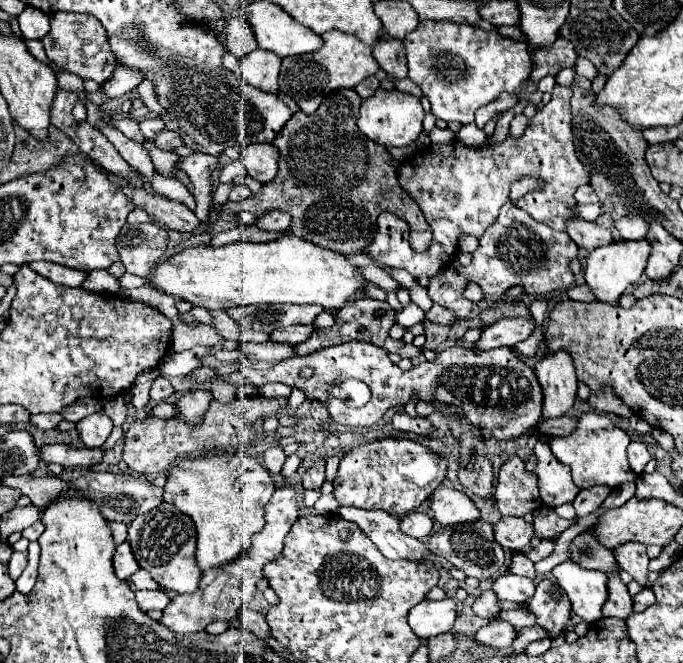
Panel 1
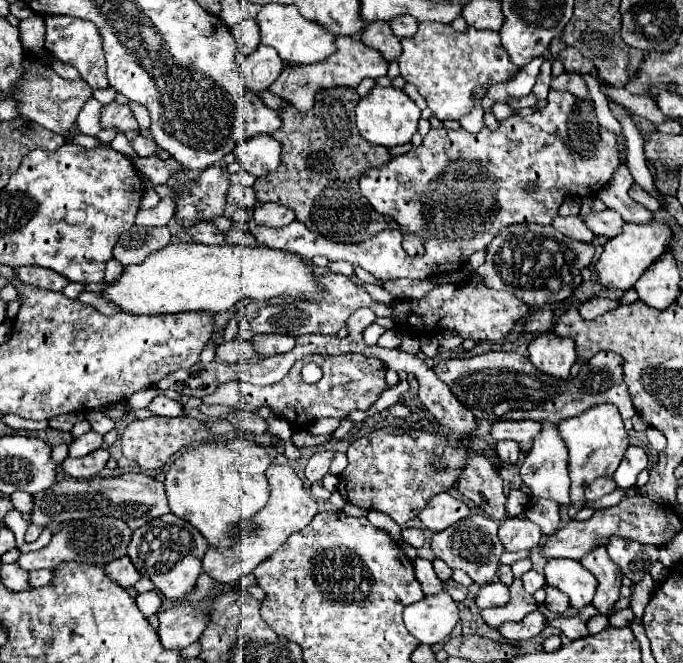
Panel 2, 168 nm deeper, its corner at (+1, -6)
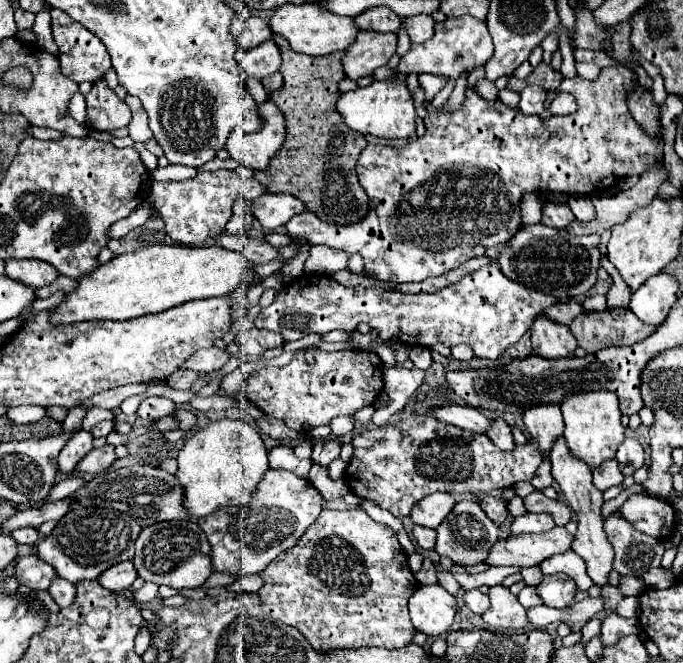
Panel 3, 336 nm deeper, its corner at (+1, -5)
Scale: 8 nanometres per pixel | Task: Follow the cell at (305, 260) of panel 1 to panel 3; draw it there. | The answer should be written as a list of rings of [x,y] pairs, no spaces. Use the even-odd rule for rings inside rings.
[[[157,243],[129,255],[115,255],[111,261],[99,265],[95,273],[81,277],[81,281],[77,281],[77,289],[65,293],[65,299],[49,311],[49,323],[67,325],[91,319],[133,319],[159,313],[193,299],[221,297],[237,289],[237,285],[249,277],[255,277],[249,271],[249,263],[235,251],[223,247]]]

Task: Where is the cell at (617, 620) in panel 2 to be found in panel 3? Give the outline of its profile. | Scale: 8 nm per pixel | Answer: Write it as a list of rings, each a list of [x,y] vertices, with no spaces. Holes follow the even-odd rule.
[[[611,613],[601,625],[601,643],[603,645],[615,645],[621,637],[633,635],[637,631],[639,631],[637,619],[625,619],[617,613]]]

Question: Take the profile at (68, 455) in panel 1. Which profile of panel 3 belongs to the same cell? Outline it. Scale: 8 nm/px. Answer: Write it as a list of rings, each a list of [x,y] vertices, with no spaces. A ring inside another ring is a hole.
[[[103,445],[103,447],[99,447],[99,449],[91,449],[91,451],[79,461],[77,471],[95,475],[95,473],[101,473],[101,471],[109,469],[115,459],[117,459],[115,447],[113,447],[113,445]]]

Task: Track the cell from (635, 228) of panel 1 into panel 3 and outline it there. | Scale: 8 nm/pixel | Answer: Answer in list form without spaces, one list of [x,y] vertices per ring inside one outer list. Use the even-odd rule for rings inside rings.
[[[577,195],[577,197],[569,197],[567,203],[569,203],[575,219],[579,219],[579,221],[591,221],[595,217],[595,209],[593,209],[591,197]]]

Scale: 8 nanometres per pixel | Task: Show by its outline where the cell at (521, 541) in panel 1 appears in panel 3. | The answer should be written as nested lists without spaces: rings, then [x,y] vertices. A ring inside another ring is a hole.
[[[527,513],[521,517],[515,517],[515,521],[511,523],[511,533],[519,535],[519,533],[545,533],[549,529],[555,527],[553,517],[549,517],[549,513]]]

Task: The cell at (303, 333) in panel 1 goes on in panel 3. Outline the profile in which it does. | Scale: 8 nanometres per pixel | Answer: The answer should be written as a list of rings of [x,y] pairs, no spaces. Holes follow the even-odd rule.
[[[253,327],[251,331],[241,331],[235,335],[235,343],[239,345],[239,349],[243,353],[247,353],[249,357],[261,357],[263,351],[271,349],[271,347],[281,347],[285,341],[281,339],[281,335],[277,333],[269,333],[265,329],[257,329]]]

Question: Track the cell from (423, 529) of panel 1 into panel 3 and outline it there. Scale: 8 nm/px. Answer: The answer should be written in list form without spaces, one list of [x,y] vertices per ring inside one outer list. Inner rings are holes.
[[[415,525],[413,527],[413,541],[423,551],[433,551],[433,545],[435,545],[435,529],[427,529],[427,527]]]

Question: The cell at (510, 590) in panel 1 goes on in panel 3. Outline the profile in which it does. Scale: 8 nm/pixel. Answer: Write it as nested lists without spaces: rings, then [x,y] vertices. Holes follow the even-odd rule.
[[[479,589],[465,591],[463,601],[465,601],[465,607],[471,609],[473,613],[477,613],[477,615],[483,615],[489,609],[489,597],[485,593],[481,593]]]

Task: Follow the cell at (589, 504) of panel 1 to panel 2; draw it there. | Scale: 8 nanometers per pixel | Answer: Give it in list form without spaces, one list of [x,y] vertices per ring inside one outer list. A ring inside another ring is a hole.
[[[597,478],[597,480],[585,490],[585,498],[587,498],[589,502],[593,502],[593,500],[599,500],[599,498],[611,494],[615,488],[617,488],[617,484],[615,484],[611,478]]]

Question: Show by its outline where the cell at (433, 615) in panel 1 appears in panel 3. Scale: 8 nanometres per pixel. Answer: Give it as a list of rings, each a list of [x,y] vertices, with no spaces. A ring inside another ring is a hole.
[[[421,585],[409,599],[409,613],[417,631],[437,637],[451,627],[457,601],[441,585]]]

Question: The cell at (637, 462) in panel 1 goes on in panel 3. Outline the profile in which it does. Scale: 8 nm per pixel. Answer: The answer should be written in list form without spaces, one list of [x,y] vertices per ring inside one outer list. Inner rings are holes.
[[[625,439],[625,441],[619,445],[615,459],[619,461],[623,475],[631,475],[635,469],[643,467],[645,451],[643,451],[643,447],[641,447],[639,441],[635,441],[635,439]],[[627,463],[631,463],[631,465],[627,465]]]

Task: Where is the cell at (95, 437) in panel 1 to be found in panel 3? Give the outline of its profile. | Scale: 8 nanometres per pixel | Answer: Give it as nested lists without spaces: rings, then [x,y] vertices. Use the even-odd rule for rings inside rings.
[[[77,431],[69,443],[63,447],[63,451],[59,453],[59,471],[61,473],[71,473],[75,469],[75,465],[93,449],[93,435],[89,435],[89,431]]]

